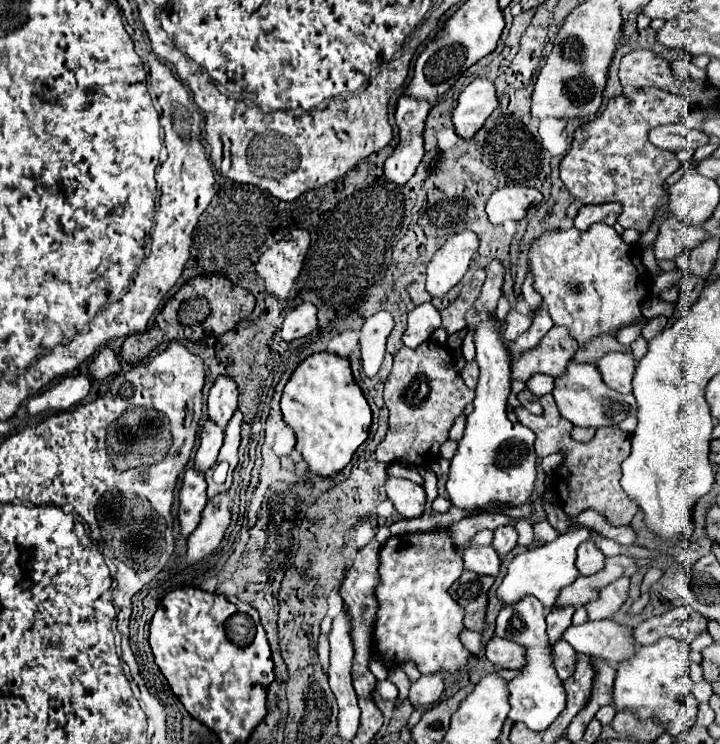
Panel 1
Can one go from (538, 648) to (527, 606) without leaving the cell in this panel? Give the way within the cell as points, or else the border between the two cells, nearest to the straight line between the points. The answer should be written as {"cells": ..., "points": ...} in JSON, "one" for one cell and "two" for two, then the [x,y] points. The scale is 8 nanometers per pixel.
{"cells":"one","points":[[541,642]]}

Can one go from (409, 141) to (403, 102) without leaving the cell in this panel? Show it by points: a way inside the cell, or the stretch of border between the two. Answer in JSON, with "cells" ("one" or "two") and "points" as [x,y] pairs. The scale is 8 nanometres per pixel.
{"cells":"one","points":[[400,122]]}

